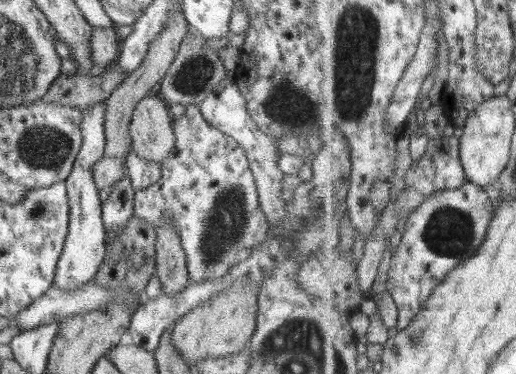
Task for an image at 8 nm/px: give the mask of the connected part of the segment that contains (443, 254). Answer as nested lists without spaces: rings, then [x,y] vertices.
[[[469,180],[462,189],[440,191],[410,217],[389,270],[389,290],[401,309],[399,329],[410,327],[422,309],[426,309],[425,303],[432,298],[437,287],[466,263],[466,259],[480,253],[497,217],[496,205],[486,188]]]

